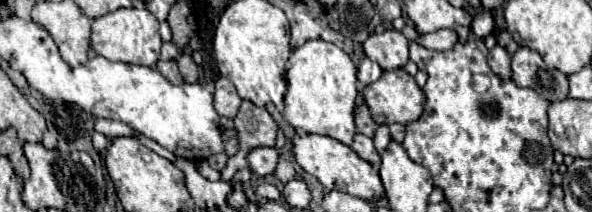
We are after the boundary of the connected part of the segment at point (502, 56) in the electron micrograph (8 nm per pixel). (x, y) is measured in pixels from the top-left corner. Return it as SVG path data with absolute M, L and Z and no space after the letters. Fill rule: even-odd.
M494 46L488 54L488 64L492 72L504 80L510 78L510 54L502 46Z

